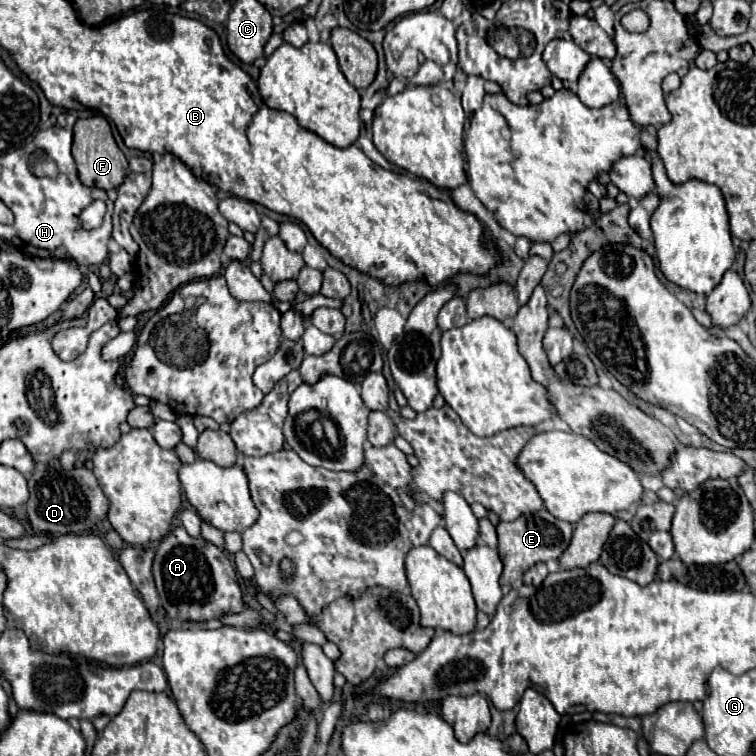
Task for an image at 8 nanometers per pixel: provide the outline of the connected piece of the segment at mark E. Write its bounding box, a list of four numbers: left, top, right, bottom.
[496,508,572,584]

